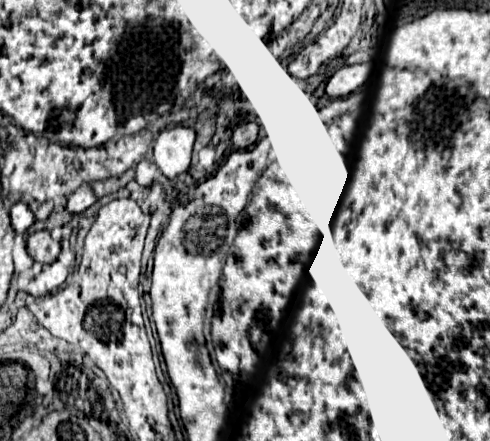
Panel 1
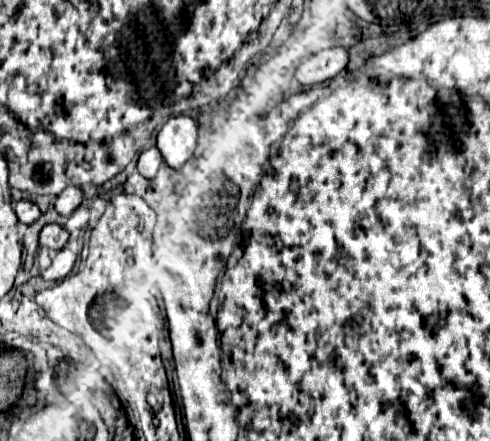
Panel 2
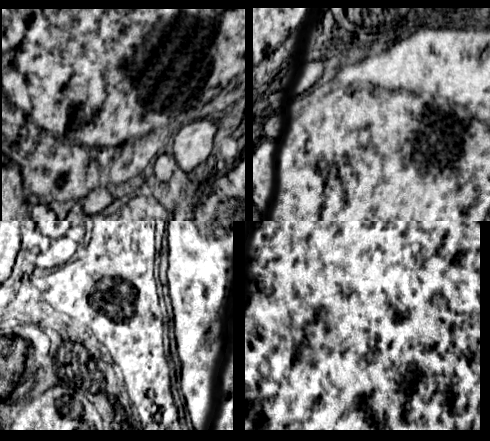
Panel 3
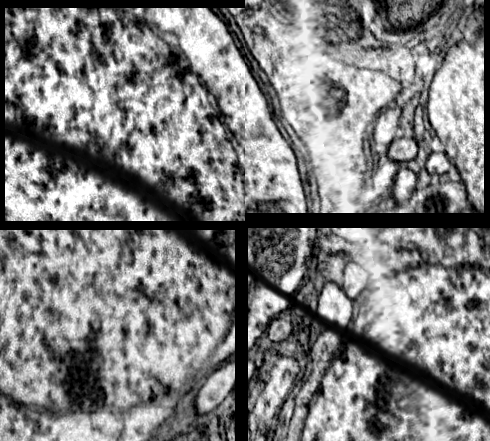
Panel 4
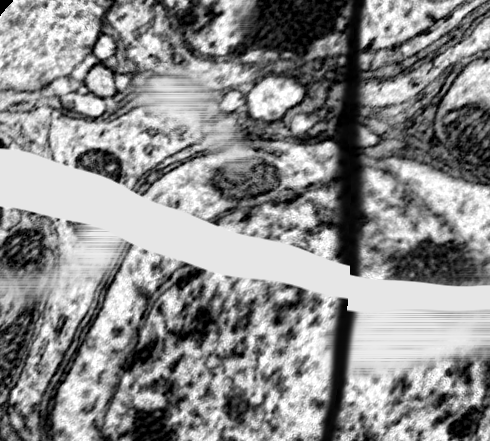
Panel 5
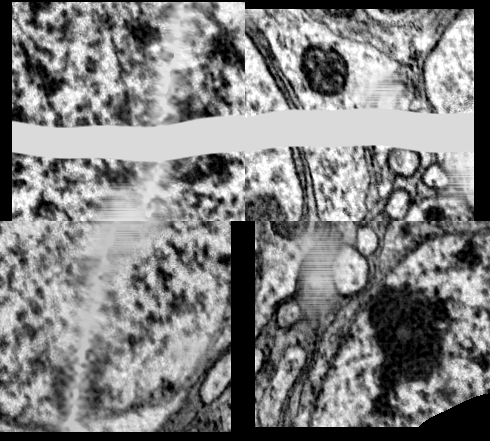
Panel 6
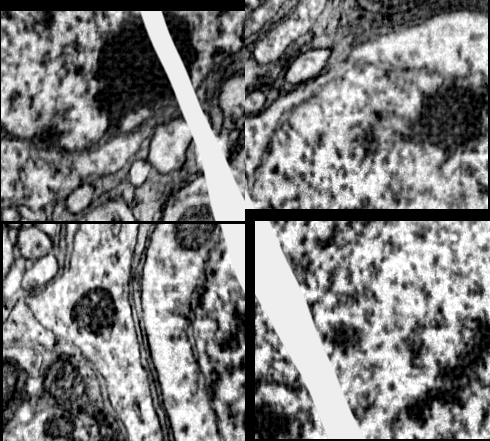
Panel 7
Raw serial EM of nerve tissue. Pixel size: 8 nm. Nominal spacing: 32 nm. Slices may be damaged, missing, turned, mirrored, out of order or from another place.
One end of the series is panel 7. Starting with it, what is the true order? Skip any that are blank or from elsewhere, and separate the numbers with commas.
7, 5, 1, 3, 6, 2, 4

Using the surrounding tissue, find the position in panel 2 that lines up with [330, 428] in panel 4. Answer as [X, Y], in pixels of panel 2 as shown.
[242, 5]

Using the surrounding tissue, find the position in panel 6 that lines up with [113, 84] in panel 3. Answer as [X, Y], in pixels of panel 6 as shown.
[450, 293]

